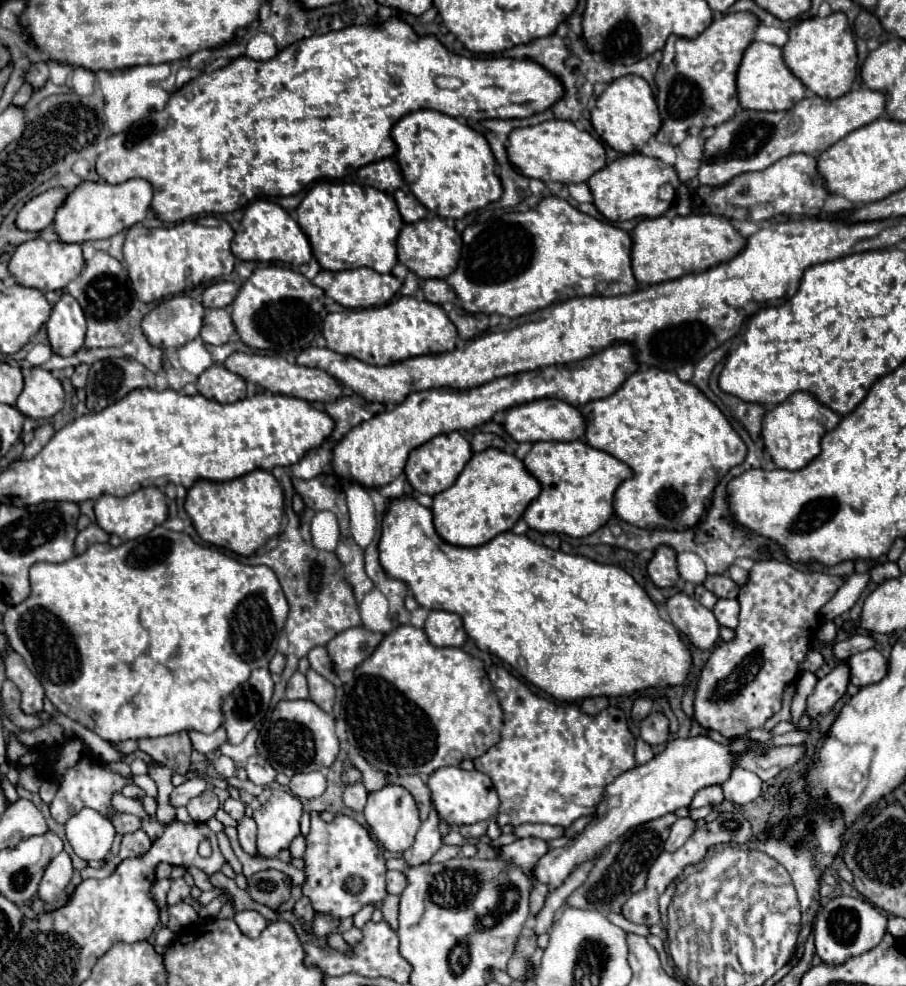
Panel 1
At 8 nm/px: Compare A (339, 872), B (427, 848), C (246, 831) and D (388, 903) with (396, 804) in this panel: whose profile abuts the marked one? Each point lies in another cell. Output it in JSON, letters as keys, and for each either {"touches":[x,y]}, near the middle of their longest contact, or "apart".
{"A":{"touches":[376,839]},"B":{"touches":[414,837]},"C":"apart","D":"apart"}

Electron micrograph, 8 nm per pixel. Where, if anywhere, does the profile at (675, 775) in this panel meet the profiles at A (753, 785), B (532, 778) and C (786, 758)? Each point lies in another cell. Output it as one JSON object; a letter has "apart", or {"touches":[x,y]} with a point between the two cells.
{"A":{"touches":[729,776]},"B":{"touches":[612,782]},"C":{"touches":[752,753]}}

